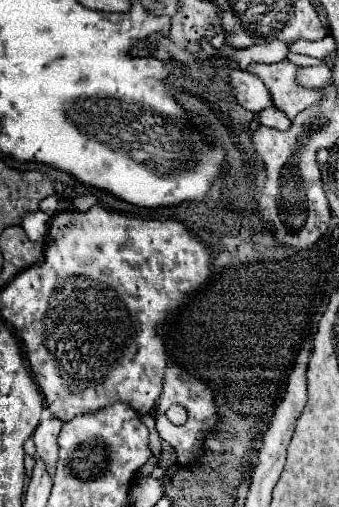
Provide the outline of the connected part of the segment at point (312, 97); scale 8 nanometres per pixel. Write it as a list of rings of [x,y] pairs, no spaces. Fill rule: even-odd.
[[[283,59],[273,65],[253,63],[249,71],[257,73],[257,77],[265,83],[271,93],[273,107],[283,111],[291,121],[299,111],[305,111],[307,107],[313,107],[323,99],[323,93],[319,89],[303,87],[297,81],[299,65],[291,63],[289,59]]]

